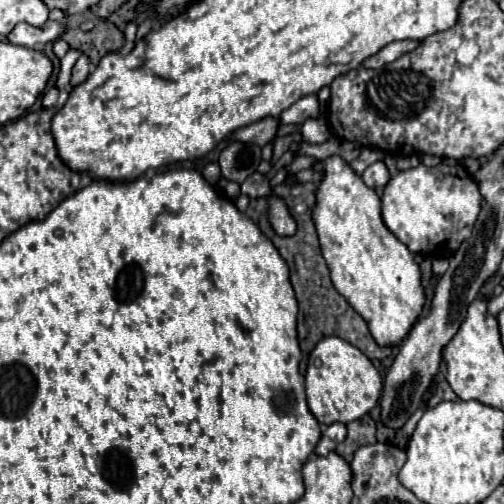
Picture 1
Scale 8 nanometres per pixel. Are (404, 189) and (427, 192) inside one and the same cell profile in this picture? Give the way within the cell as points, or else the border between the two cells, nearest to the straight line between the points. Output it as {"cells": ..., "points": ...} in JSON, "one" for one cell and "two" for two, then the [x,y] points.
{"cells":"one","points":[[415,194]]}

